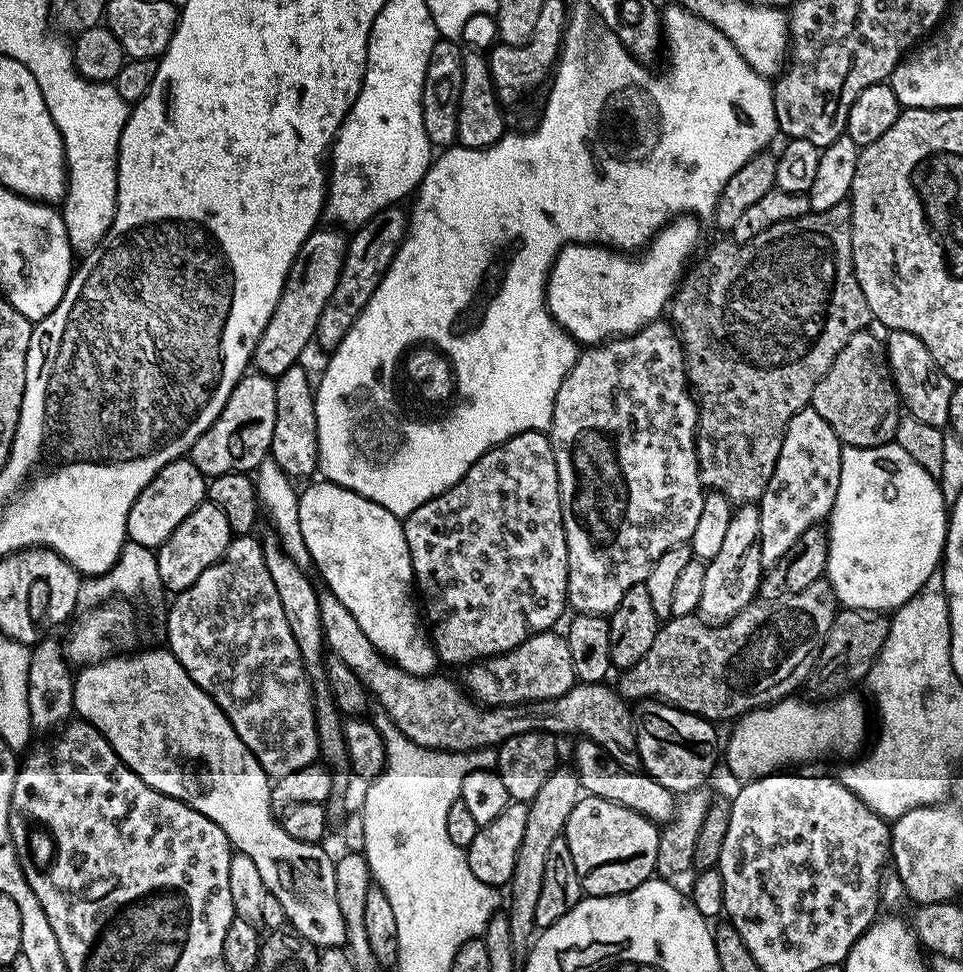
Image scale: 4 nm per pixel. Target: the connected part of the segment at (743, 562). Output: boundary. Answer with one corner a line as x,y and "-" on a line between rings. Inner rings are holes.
741,504
732,513
726,539
714,558
704,565
706,583
702,585
699,615
709,624
725,624
757,599
760,591
760,510
756,504

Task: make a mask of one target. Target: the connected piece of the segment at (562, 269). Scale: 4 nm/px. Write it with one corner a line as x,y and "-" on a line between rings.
691,214
675,217
652,237
642,254
625,254
599,244
566,244
548,274
549,314
580,346
631,336
639,328
661,319
660,311
669,307
685,275
684,259
700,244
700,224

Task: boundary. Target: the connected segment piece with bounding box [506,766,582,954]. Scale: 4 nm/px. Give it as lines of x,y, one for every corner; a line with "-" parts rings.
560,766
550,774
550,778
546,778
546,782
542,782
542,790
538,790
536,797
527,805
526,830
518,846
518,858
514,862
510,881
512,905
506,909
510,922
510,942
514,942
517,954
529,951
537,931
534,910
538,907
538,894
542,894
542,874
546,874
546,854
550,854
550,842
561,839
566,818
570,818
570,810
574,810
581,795
578,774
571,767

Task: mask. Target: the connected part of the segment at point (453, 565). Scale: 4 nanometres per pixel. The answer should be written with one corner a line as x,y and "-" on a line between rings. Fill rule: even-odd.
519,432
511,436
507,442
497,448
491,448
453,488
447,488
441,496
418,506
403,521
406,542
410,546
412,559
412,577
414,588
422,601
422,612
430,629
432,645
436,647
436,655
448,664
467,666
475,661
490,656
500,656
526,642
536,632
546,632
563,612
568,602
568,555
566,554
566,530
562,522
562,502
558,494
558,470
554,462
551,439
543,432

